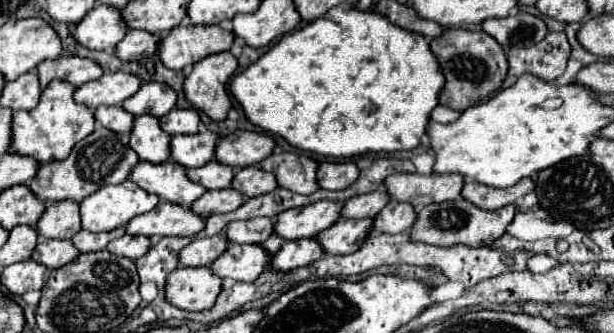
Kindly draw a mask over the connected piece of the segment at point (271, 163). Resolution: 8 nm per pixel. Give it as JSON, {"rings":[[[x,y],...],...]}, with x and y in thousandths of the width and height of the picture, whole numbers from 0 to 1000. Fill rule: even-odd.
{"rings":[[[451,453],[441,459],[432,483],[425,483],[425,502],[432,514],[448,520],[454,556],[471,574],[507,586],[520,568],[516,550],[520,483],[513,483],[510,471],[487,465],[477,453]]]}

